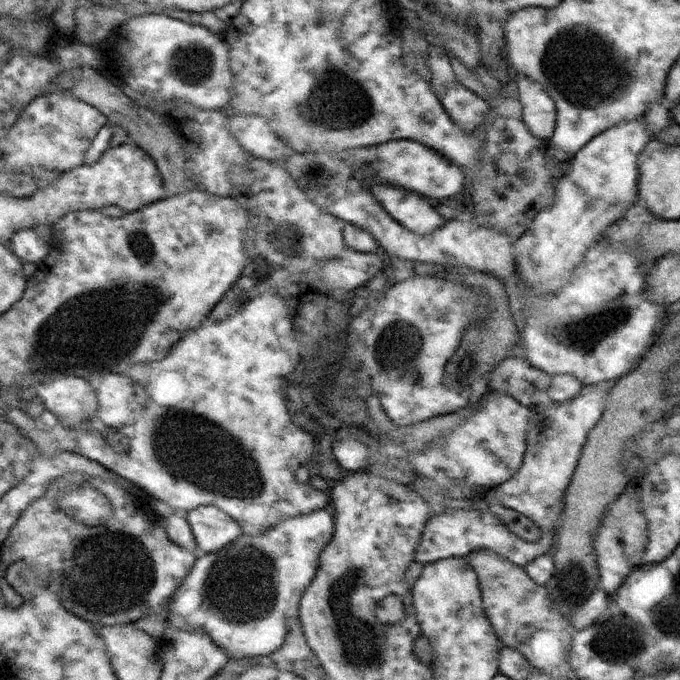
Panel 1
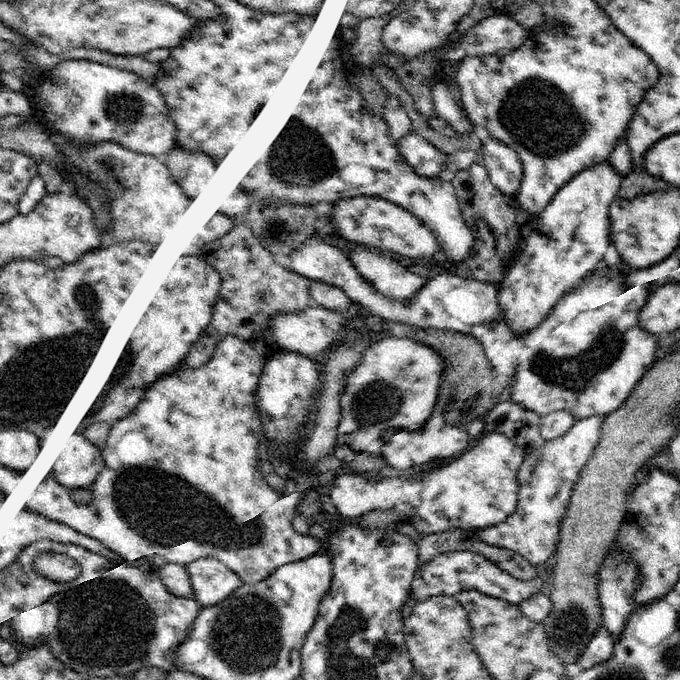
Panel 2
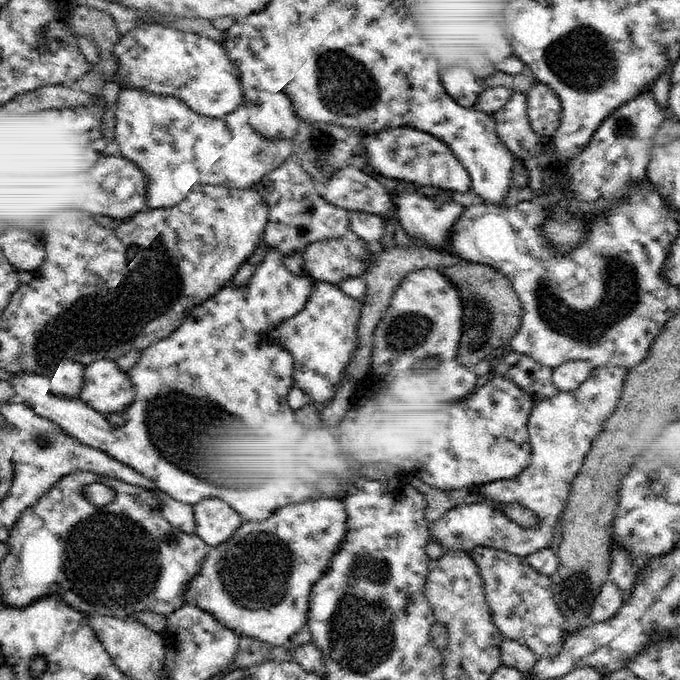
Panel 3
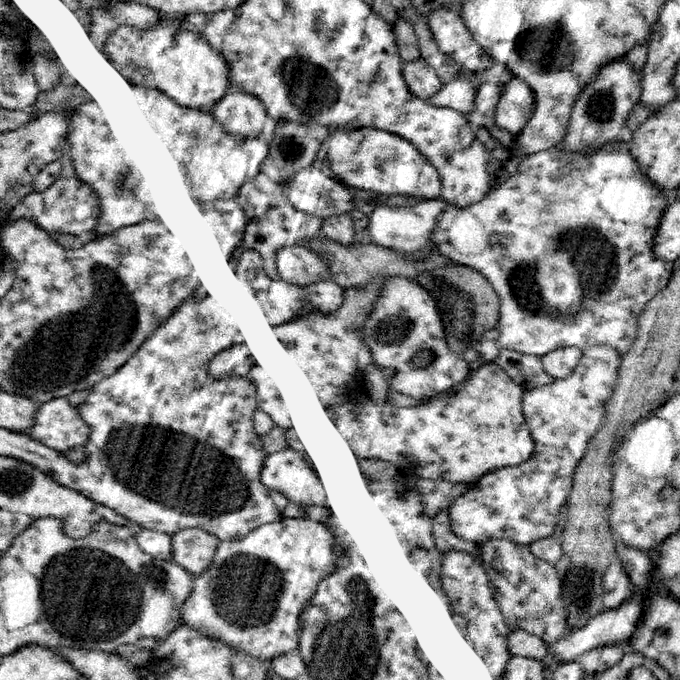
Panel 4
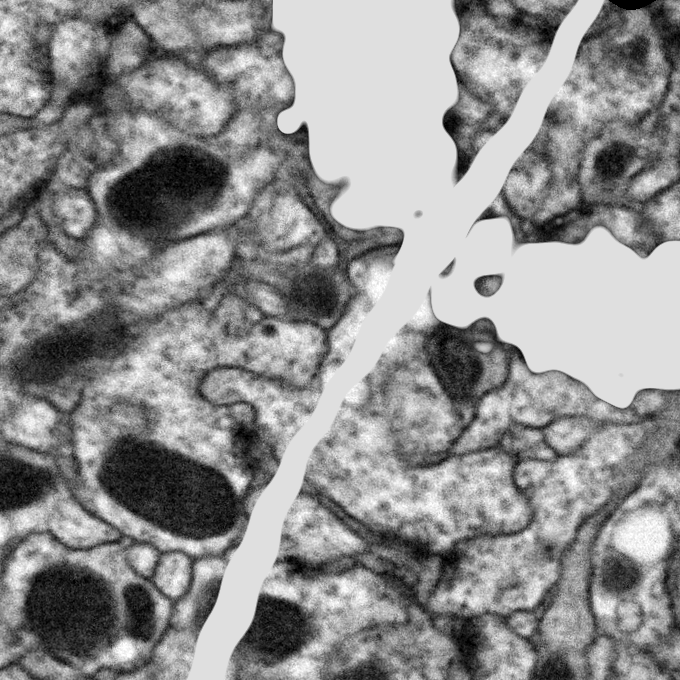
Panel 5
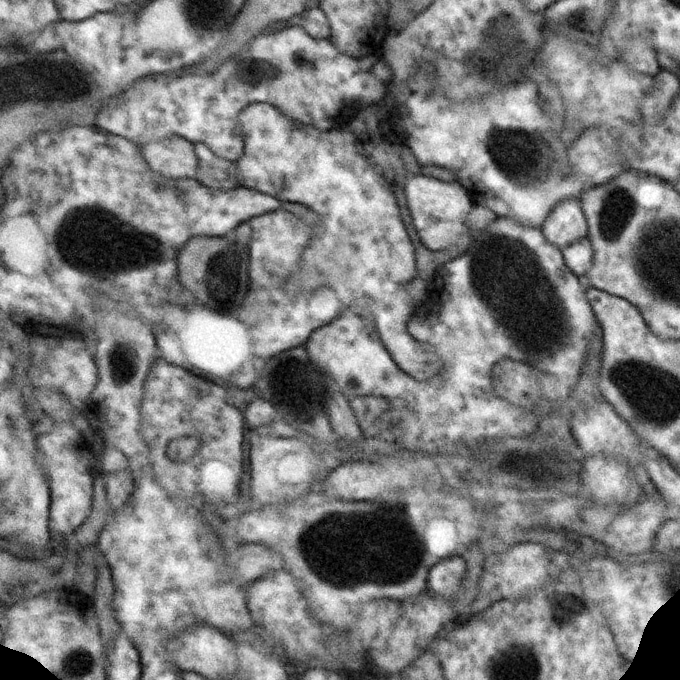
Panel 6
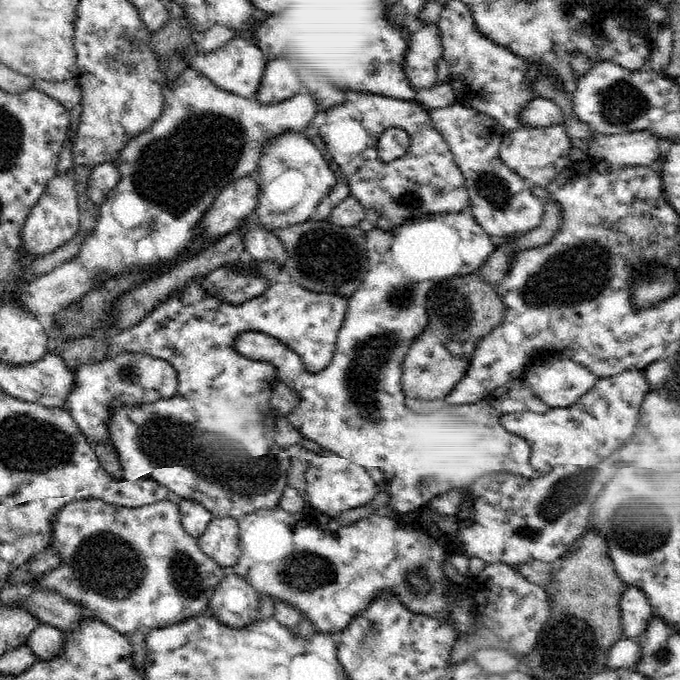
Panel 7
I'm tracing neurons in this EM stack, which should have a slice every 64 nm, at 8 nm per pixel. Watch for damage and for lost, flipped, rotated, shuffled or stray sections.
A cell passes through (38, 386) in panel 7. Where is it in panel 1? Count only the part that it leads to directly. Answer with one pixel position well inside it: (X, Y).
(121, 399)

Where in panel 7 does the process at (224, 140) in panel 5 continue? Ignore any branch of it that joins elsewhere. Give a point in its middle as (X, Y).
(281, 81)

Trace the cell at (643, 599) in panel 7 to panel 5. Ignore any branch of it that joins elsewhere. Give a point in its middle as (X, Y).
(602, 655)

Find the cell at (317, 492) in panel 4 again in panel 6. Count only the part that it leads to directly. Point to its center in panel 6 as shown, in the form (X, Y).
(439, 209)

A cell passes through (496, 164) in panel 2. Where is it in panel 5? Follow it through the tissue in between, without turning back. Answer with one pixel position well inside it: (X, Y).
(526, 190)

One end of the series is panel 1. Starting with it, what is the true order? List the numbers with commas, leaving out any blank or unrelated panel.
1, 2, 3, 4, 5, 6, 7

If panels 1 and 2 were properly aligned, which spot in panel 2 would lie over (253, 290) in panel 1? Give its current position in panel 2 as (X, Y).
(216, 348)

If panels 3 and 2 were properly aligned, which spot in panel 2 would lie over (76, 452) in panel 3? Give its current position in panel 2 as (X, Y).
(38, 524)

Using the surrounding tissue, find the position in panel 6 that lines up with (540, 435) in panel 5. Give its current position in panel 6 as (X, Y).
(197, 172)

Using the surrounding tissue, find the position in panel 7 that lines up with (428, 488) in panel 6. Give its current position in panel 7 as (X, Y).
(165, 244)

